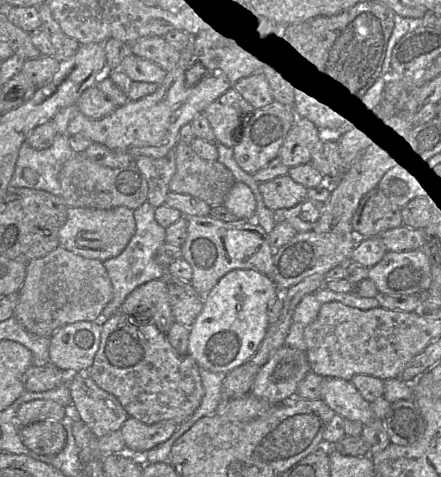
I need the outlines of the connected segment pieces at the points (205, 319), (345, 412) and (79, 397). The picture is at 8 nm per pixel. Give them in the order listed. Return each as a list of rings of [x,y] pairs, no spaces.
[[[235,269],[225,274],[204,296],[203,309],[190,326],[188,354],[199,367],[228,373],[249,360],[269,327],[267,309],[279,290],[268,275]]]
[[[324,377],[321,385],[322,399],[336,414],[350,421],[366,425],[378,419],[371,405],[366,401],[349,380]]]
[[[87,372],[76,373],[68,384],[70,413],[82,420],[95,437],[120,430],[128,413],[120,401],[100,388]]]

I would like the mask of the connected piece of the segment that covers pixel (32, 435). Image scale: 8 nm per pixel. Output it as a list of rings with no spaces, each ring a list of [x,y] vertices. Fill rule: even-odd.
[[[42,420],[19,430],[23,444],[39,455],[56,455],[66,444],[67,434],[61,424],[56,420]]]

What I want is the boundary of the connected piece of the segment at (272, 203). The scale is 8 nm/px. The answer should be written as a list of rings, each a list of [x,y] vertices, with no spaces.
[[[288,174],[260,182],[258,188],[264,204],[273,212],[291,208],[307,199],[307,188],[296,183]]]

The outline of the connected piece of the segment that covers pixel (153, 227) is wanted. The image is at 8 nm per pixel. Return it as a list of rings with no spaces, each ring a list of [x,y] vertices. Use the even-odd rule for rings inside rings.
[[[147,201],[133,210],[133,213],[136,224],[133,237],[121,254],[103,262],[112,283],[113,297],[99,315],[100,325],[119,310],[127,295],[136,287],[150,280],[166,279],[164,268],[167,267],[162,267],[155,261],[157,250],[165,243],[165,228],[156,221],[155,208]]]

